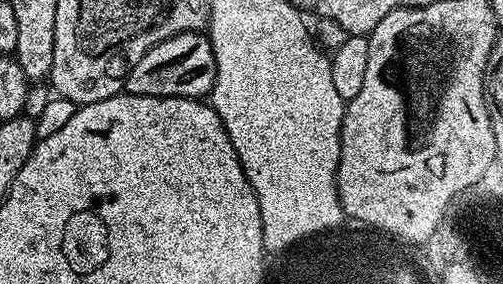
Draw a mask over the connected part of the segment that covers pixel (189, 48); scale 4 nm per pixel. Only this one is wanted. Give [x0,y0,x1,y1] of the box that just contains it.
[125,33,216,99]

